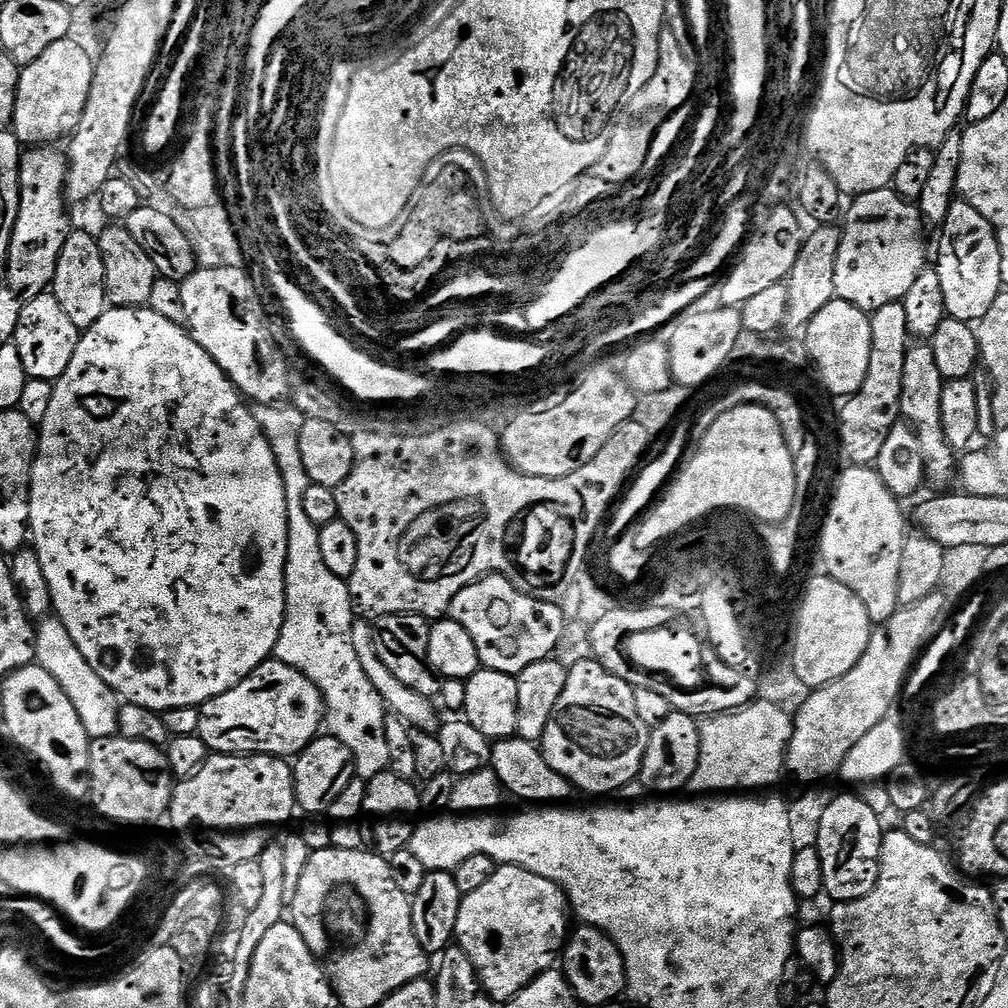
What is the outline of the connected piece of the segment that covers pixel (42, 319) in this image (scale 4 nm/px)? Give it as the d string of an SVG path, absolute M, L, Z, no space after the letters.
M51 291L42 293L34 302L22 310L18 318L18 330L14 343L18 355L22 357L22 366L26 366L29 380L50 380L55 382L66 374L66 366L70 366L70 358L74 358L74 350L78 350L78 342L82 330L70 322L69 316L58 306L58 298Z

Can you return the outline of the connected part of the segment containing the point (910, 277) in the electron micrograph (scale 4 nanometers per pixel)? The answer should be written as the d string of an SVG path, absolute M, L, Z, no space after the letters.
M891 187L864 192L851 203L848 217L842 223L834 286L839 299L871 314L882 306L903 301L918 274L922 274L926 267L926 221L913 201L905 200Z

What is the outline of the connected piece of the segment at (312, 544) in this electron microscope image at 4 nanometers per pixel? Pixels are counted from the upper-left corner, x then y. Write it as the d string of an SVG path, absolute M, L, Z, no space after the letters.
M284 402L255 405L252 413L258 426L262 426L262 434L266 434L266 442L270 442L270 450L274 450L274 458L278 462L278 470L282 474L282 482L286 490L288 507L288 549L284 575L286 614L274 656L275 659L286 662L286 666L294 666L294 670L306 674L306 678L310 678L310 682L318 686L324 699L324 724L327 735L338 738L342 746L348 747L352 755L355 775L367 782L373 780L378 774L389 771L390 745L386 742L384 731L386 718L390 713L378 690L374 690L374 682L366 678L366 670L362 670L362 662L358 662L358 653L354 650L352 641L354 609L348 582L338 578L338 574L330 574L326 561L322 559L322 549L318 543L320 529L314 526L314 522L310 522L309 516L302 510L302 498L306 495L306 486L310 481L306 474L306 466L302 463L302 450L298 450L298 438L302 438L302 426L306 418L296 407Z

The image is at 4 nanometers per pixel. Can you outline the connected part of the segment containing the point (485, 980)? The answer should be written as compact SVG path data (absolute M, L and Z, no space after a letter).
M506 864L497 867L495 874L491 876L478 890L474 890L474 894L463 897L458 910L458 922L456 923L455 943L467 954L470 962L474 962L476 972L480 976L480 985L484 987L488 997L493 1002L507 1002L513 1000L517 994L526 986L530 986L530 982L534 982L542 975L543 972L551 972L557 967L558 961L561 959L564 945L567 944L570 935L570 927L568 928L568 916L570 920L570 905L567 896L558 884L550 882L550 878L542 878L538 874L534 874L530 870L520 868L517 864Z

